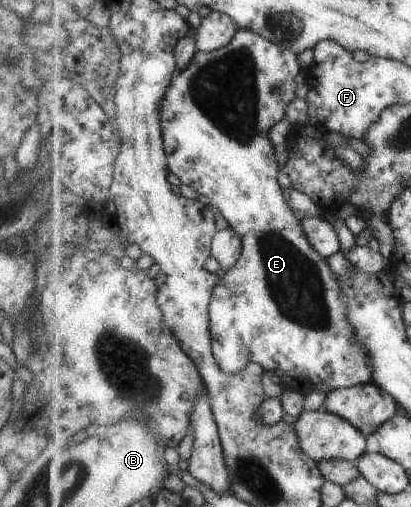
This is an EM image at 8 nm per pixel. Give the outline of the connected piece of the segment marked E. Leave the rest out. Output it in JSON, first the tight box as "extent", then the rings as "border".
{"extent":[160,27,374,394],"border":[[[240,27],[231,43],[214,52],[195,52],[193,61],[185,69],[182,69],[181,73],[176,73],[165,98],[161,100],[160,126],[172,173],[198,194],[208,197],[243,240],[239,261],[227,273],[220,274],[220,280],[215,286],[210,301],[212,352],[217,365],[225,373],[233,375],[243,371],[243,368],[250,363],[256,363],[281,377],[283,383],[291,389],[297,389],[301,393],[322,391],[328,394],[337,388],[350,388],[357,384],[373,382],[374,368],[370,366],[370,352],[366,351],[366,345],[358,338],[358,332],[354,330],[354,325],[350,323],[350,308],[342,291],[342,285],[336,278],[336,273],[331,269],[327,260],[313,247],[310,239],[307,239],[303,222],[295,217],[295,210],[285,197],[285,189],[281,187],[281,183],[277,179],[279,163],[277,163],[277,157],[275,157],[275,147],[269,141],[269,131],[277,121],[286,117],[287,107],[296,98],[297,83],[295,81],[302,75],[304,75],[304,72],[299,65],[299,54],[296,51],[274,44],[258,33]]]}

